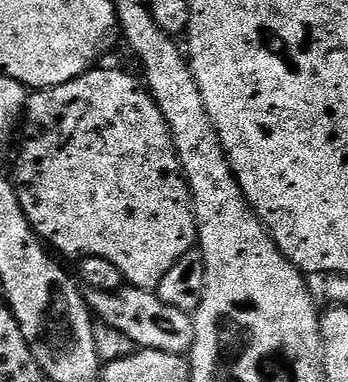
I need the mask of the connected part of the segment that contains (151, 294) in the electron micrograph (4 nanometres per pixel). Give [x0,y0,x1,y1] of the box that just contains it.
[86,287,195,355]

